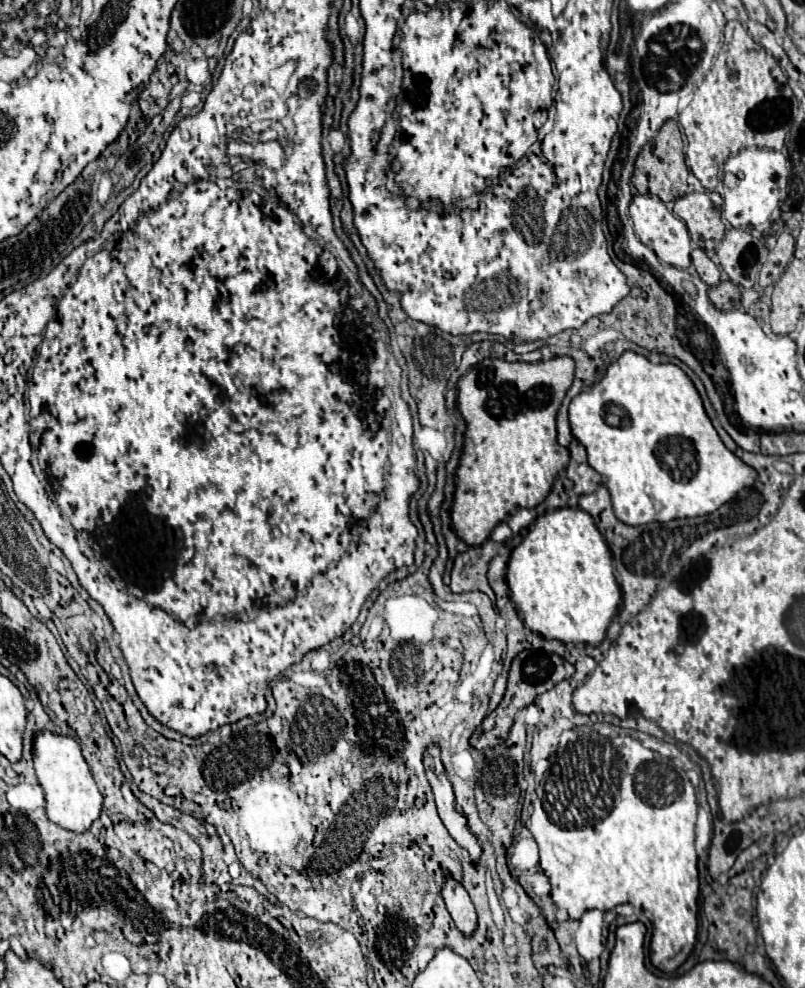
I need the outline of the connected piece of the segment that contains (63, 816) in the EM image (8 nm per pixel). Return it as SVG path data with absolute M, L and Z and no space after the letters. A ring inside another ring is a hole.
M44 731L36 737L32 753L34 753L36 777L46 793L48 819L68 831L74 831L74 833L88 831L90 825L100 817L102 795L96 787L96 781L90 773L88 763L82 757L80 743L72 737Z

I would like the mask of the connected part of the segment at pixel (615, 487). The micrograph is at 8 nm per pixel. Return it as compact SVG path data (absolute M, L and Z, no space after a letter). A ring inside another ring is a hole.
M626 351L620 355L620 359L616 363L612 363L604 375L602 381L598 381L594 387L590 387L590 391L580 393L578 397L572 399L570 403L570 427L572 427L572 435L586 447L588 451L588 461L590 465L604 477L604 485L608 487L610 495L612 495L612 505L614 505L614 515L626 523L626 525L644 525L644 523L652 523L652 521L672 521L678 518L691 518L705 516L713 513L724 505L726 501L730 501L740 489L750 487L756 479L756 471L746 465L740 457L736 457L718 437L710 417L704 411L702 399L694 387L694 383L690 381L690 377L674 363L650 363L644 355L638 355L634 351Z

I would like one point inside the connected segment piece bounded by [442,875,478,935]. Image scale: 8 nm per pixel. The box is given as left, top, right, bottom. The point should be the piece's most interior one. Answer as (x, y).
(458, 902)

